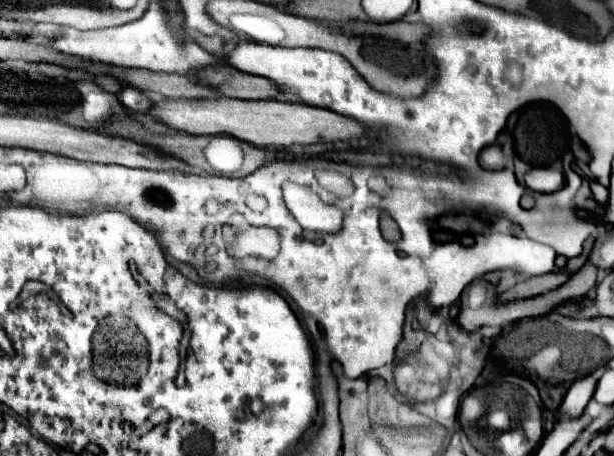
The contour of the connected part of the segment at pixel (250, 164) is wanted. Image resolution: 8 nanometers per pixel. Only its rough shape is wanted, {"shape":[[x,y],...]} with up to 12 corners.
{"shape":[[243,142],[243,176],[255,172],[271,160],[273,150],[255,148]]}

